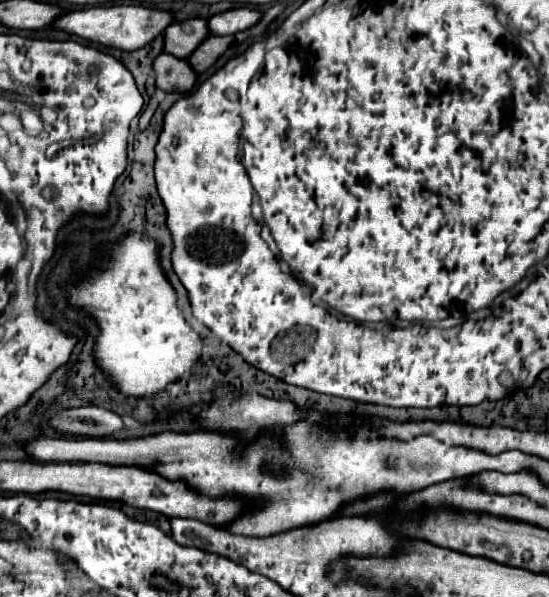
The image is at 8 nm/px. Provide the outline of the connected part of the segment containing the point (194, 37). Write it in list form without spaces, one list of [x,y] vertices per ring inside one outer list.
[[[192,18],[184,22],[174,22],[164,34],[164,52],[176,58],[188,58],[196,46],[210,36],[208,20]]]

